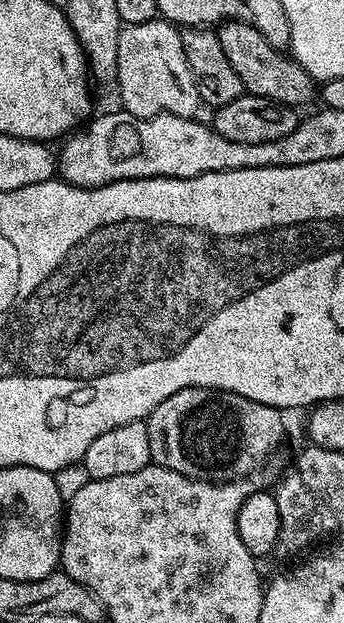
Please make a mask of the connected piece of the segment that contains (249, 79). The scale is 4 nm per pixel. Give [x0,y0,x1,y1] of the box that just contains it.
[216,18,315,106]

